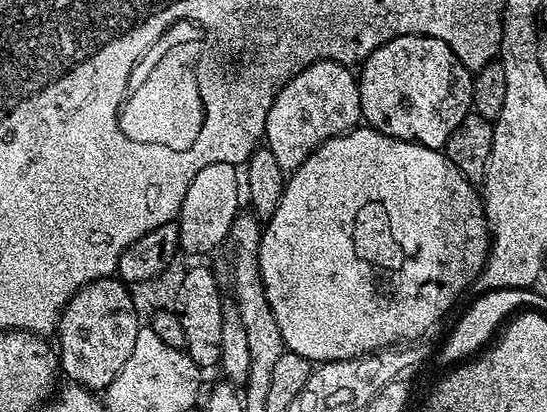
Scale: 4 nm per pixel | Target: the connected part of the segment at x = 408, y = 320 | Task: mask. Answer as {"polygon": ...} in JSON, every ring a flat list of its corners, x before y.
{"polygon":[[358,126,342,136,324,140,286,179,279,210,275,210,261,234,259,274,271,314,275,314,275,322,279,322,279,334,283,334,286,349,310,362,350,360,368,352,377,352,380,348,390,349,402,342,416,341,413,340,416,336,435,327,441,320,441,312,447,311,468,290,469,284,471,288,489,259,489,222,485,218,482,197,478,189,476,192,473,188,476,187,446,158,444,151,413,144,409,140,393,140,368,126]]}

